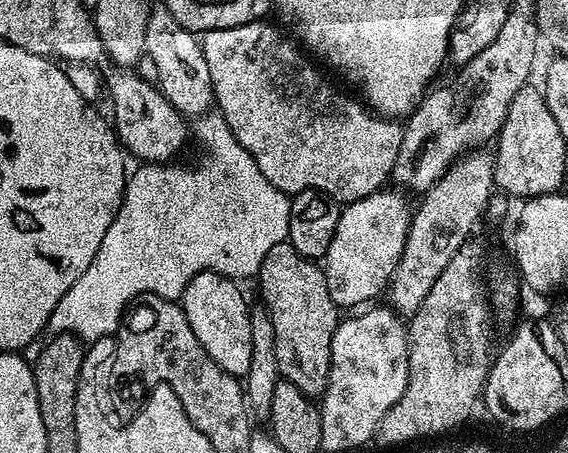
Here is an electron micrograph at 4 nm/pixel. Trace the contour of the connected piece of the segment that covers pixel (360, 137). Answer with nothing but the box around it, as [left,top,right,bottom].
[201,21,404,205]

